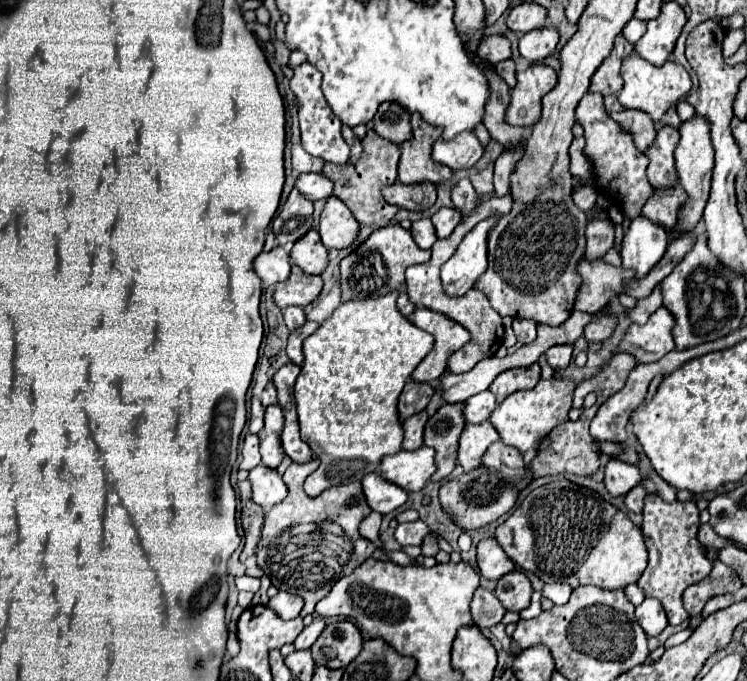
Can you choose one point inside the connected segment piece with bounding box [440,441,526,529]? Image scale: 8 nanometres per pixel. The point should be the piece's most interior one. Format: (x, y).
(473, 502)

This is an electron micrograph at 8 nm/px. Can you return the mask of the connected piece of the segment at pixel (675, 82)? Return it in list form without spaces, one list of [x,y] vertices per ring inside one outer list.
[[[630,55],[622,63],[622,79],[624,79],[624,87],[622,87],[622,93],[618,95],[618,101],[622,103],[622,107],[646,111],[654,121],[660,121],[670,107],[674,107],[680,99],[684,99],[690,93],[690,87],[692,87],[690,75],[684,71],[682,65],[674,61],[666,61],[662,67],[656,67],[646,63],[638,55]]]

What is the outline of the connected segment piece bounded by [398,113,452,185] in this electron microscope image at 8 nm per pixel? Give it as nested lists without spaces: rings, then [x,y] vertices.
[[[412,113],[412,133],[414,137],[402,143],[402,157],[398,163],[400,183],[420,183],[430,181],[434,185],[446,183],[452,177],[452,169],[434,163],[430,157],[432,143],[440,139],[440,129],[430,127],[418,113]]]

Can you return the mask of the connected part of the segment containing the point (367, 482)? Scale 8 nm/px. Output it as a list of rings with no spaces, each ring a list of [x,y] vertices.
[[[378,473],[366,475],[362,479],[362,487],[364,487],[364,495],[366,495],[368,505],[382,515],[396,511],[408,499],[408,493],[402,487],[386,481]]]

